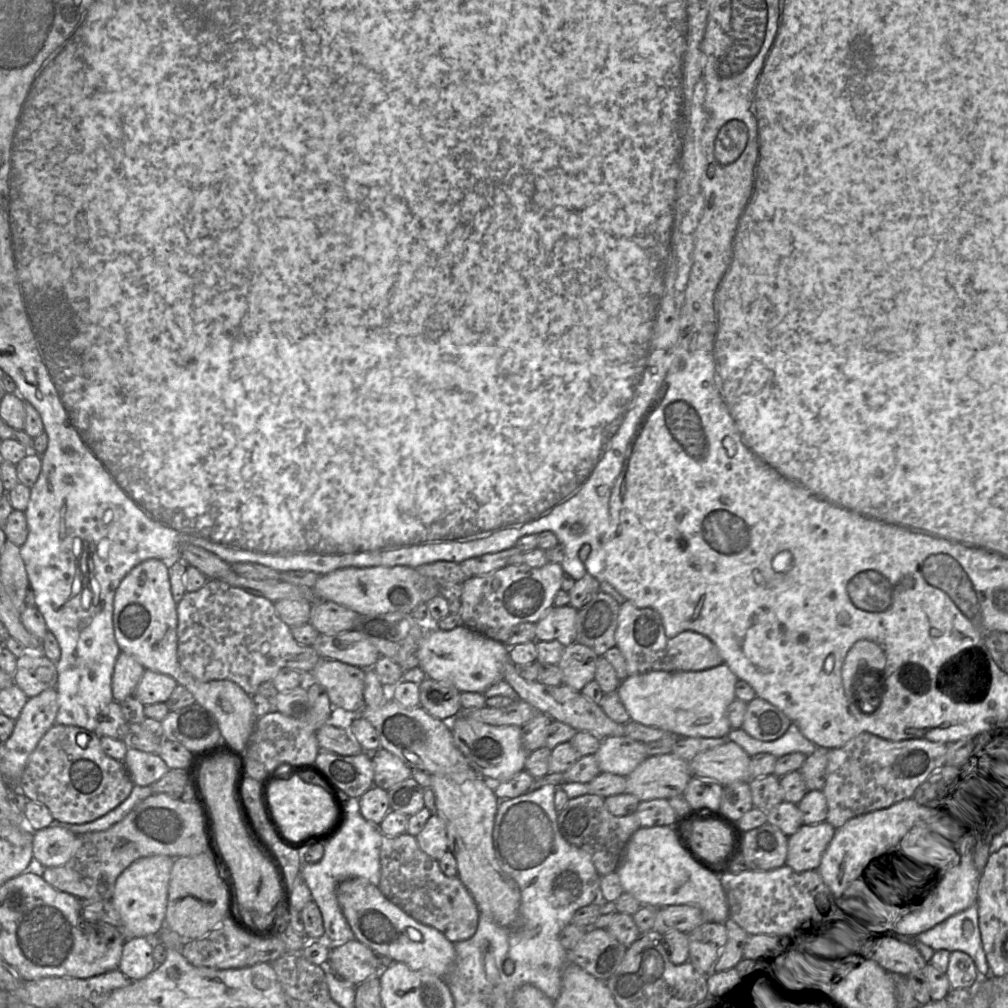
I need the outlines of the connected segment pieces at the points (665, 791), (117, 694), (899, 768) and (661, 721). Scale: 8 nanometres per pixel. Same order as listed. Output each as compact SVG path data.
M672 753L649 756L626 776L625 793L636 796L641 802L654 799L669 800L675 796L684 794L692 778L689 762Z
M120 652L112 675L114 701L121 702L132 696L146 669L131 655Z
M867 732L842 747L829 749L827 779L822 789L828 804L826 821L839 828L853 817L912 797L928 776L946 763L946 751L943 742L923 738L890 741Z
M727 664L703 671L651 671L621 681L618 696L631 721L656 727L677 737L727 737L732 730L728 707L736 699L738 677Z

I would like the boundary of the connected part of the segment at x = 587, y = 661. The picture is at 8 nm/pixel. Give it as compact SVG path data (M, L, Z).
M577 642L565 647L558 663L563 673L563 684L581 692L595 679L599 657L593 649Z

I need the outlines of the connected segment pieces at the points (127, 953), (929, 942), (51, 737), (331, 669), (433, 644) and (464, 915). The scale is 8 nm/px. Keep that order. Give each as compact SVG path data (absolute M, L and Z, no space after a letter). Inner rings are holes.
M137 937L126 940L118 970L131 981L145 978L157 966L153 958L153 946L151 938Z
M975 902L966 910L949 917L948 919L936 925L932 929L914 937L901 937L901 936L891 935L869 925L859 925L858 931L866 932L868 934L873 934L875 936L881 936L889 940L898 942L900 944L906 944L910 947L913 947L921 954L921 956L927 963L929 963L931 957L933 956L936 950L944 949L949 952L953 951L965 952L973 959L980 978L985 979L986 977L993 977L993 976L990 975L990 968L983 949L978 917L979 917L978 904L977 902Z
M54 724L41 738L26 763L20 791L26 798L41 802L49 809L55 823L85 824L92 822L120 805L134 787L126 766L105 754L100 736L78 726Z
M321 659L307 676L325 689L332 706L342 714L357 714L364 707L365 669Z
M464 625L452 630L426 627L416 655L426 677L450 683L460 692L484 693L490 686L504 680L504 665L509 660L509 647Z
M403 833L396 837L382 836L380 847L381 893L417 922L435 928L450 942L455 943L471 938L478 927L480 911L469 891L458 876L447 877L439 867L439 861L425 854L418 846L416 837Z

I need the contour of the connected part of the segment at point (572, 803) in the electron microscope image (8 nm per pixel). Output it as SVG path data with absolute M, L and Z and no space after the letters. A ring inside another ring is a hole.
M594 794L569 799L564 809L558 813L557 822L561 836L569 844L589 854L600 876L616 871L626 844L641 827L635 813L614 816L605 807L604 798Z

